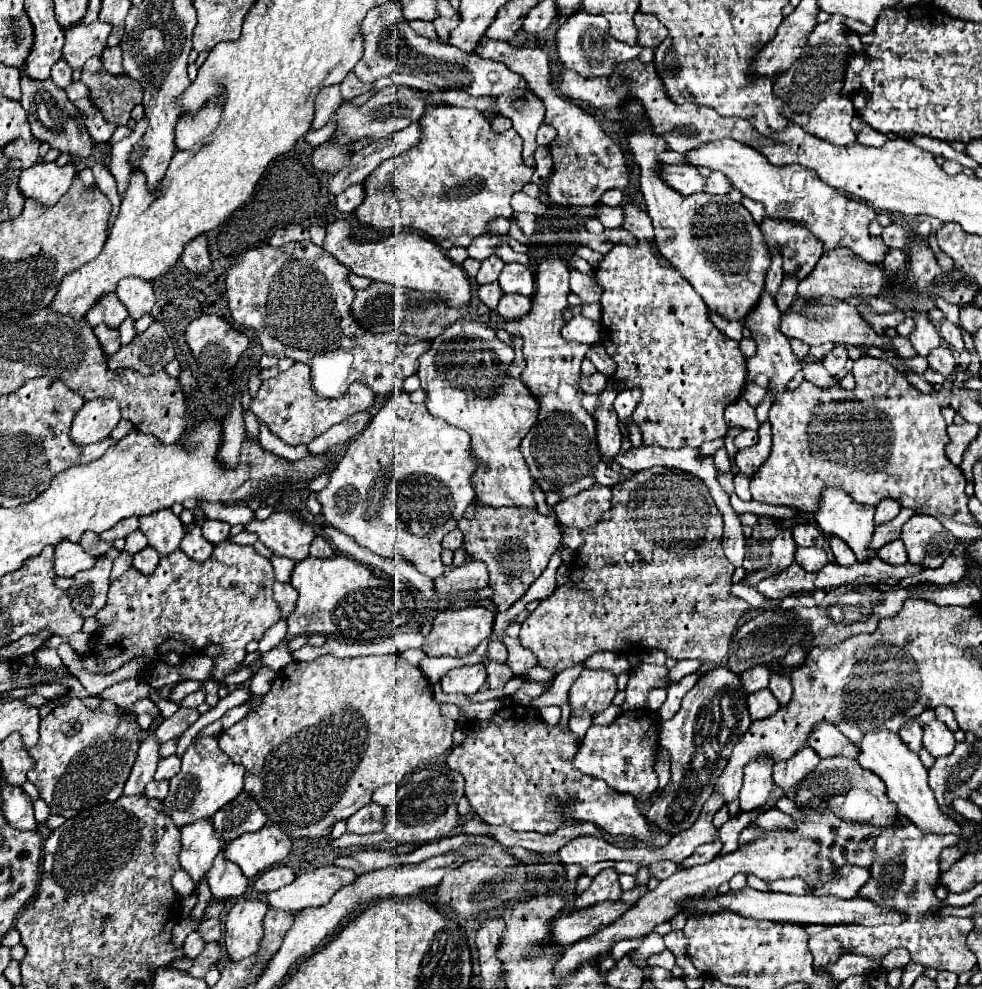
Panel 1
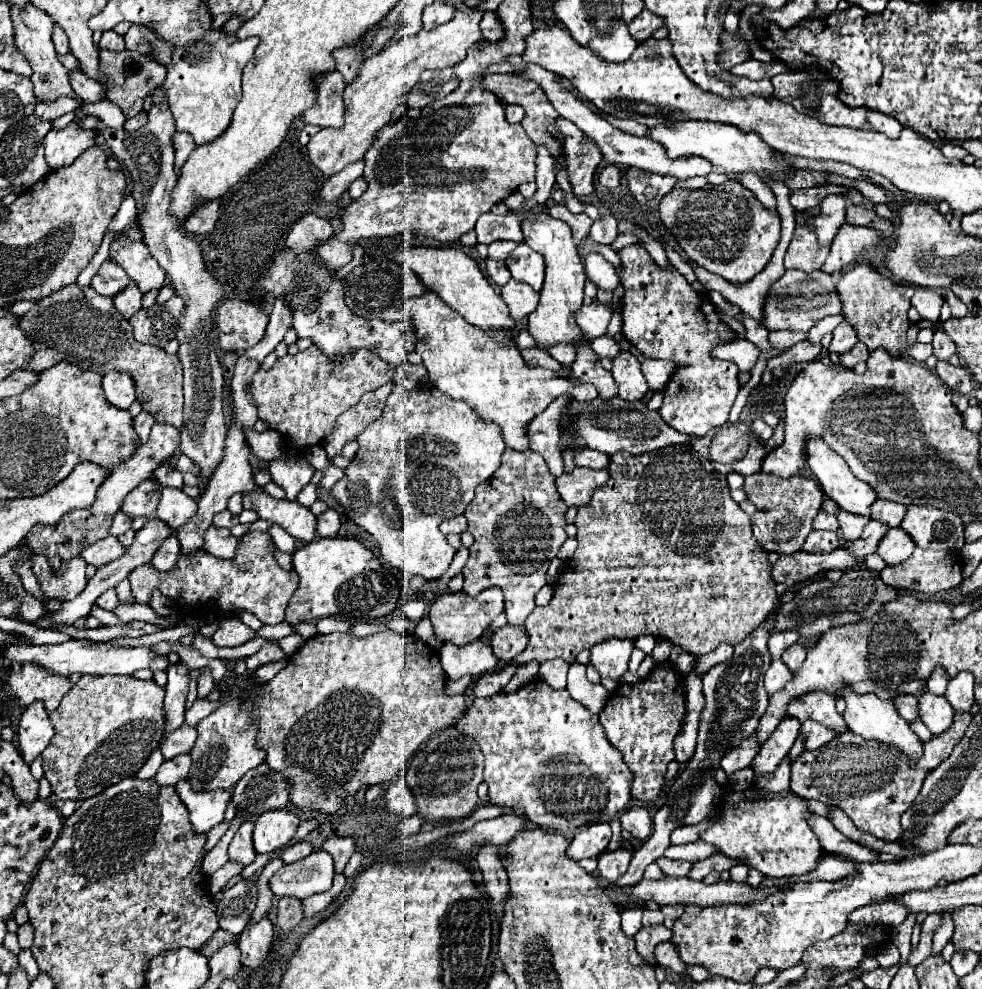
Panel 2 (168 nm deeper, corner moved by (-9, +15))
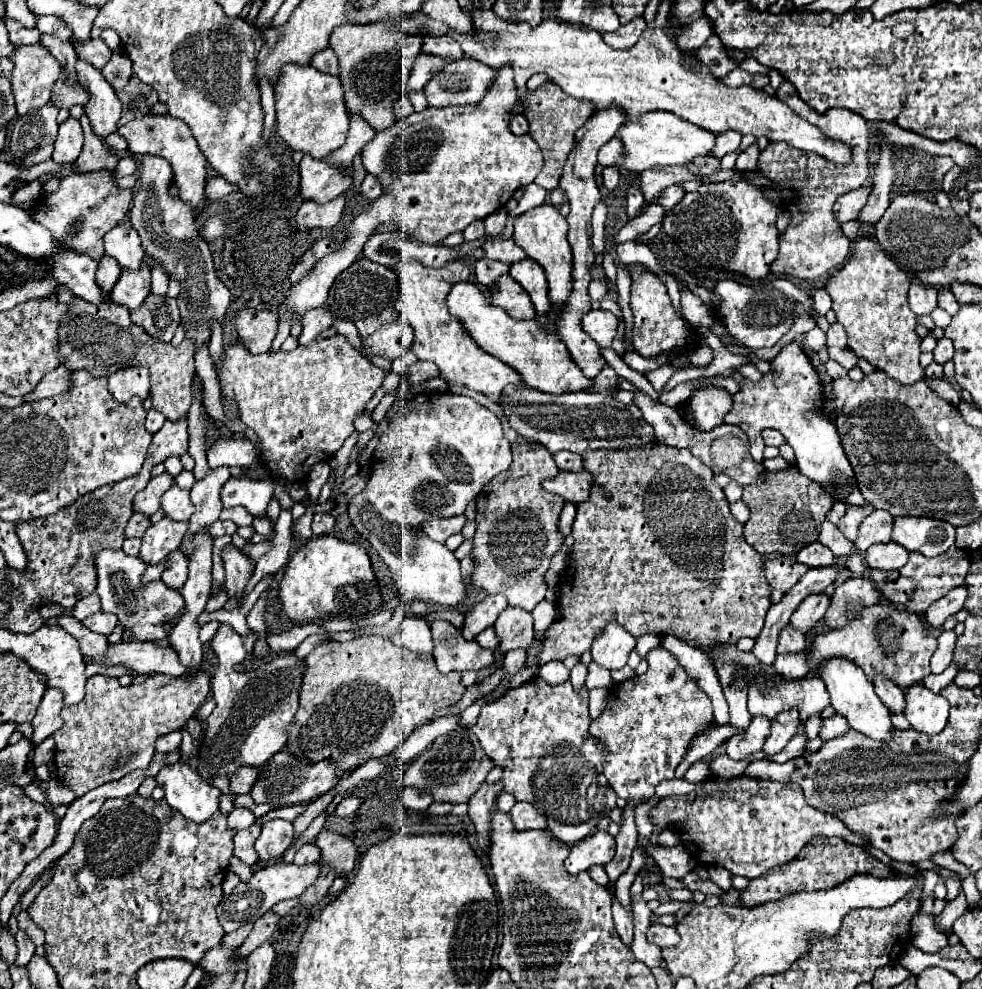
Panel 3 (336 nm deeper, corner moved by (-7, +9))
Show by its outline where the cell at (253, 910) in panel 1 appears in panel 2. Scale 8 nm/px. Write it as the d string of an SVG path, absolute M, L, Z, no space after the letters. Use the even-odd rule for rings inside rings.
M263 918L257 924L247 924L239 934L241 964L245 970L255 970L263 964L273 946L273 924L269 918Z

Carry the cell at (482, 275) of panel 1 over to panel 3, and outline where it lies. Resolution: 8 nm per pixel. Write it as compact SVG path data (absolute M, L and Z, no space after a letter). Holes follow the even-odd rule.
M485 240L483 252L489 260L499 260L505 264L519 262L523 256L527 256L519 246L515 246L513 240Z

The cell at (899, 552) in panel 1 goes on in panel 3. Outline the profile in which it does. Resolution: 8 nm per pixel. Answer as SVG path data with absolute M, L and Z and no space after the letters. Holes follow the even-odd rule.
M887 542L887 544L873 544L867 552L865 552L865 562L867 566L875 568L875 570L883 570L883 572L891 572L891 570L899 570L907 564L909 552L899 546L897 542Z

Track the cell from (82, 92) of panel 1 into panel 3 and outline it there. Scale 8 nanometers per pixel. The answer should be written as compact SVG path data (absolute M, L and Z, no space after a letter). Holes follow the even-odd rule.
M5 18L7 22L7 30L9 30L9 40L11 44L39 44L41 34L37 30L25 30L19 22L13 22L9 18Z

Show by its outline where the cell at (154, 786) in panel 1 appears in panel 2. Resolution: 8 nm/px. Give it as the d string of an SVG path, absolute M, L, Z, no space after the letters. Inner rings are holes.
M187 752L185 756L177 756L173 760L165 760L155 776L157 784L169 784L169 786L175 786L177 780L185 778L187 772L191 768L191 754Z

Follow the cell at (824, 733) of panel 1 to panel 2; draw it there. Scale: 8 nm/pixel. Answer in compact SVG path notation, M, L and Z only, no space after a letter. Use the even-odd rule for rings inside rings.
M807 692L805 696L799 696L797 700L789 702L787 714L801 722L805 722L809 718L817 720L817 722L833 728L835 732L843 734L843 732L847 732L847 726L845 726L843 716L835 710L833 698L835 696L829 692Z

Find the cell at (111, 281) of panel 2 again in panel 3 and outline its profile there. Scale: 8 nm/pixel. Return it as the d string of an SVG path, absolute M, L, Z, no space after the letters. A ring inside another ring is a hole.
M103 256L103 258L99 260L99 268L97 268L97 276L95 276L97 286L99 286L105 294L109 294L109 292L113 290L115 282L119 280L119 276L121 276L121 268L117 266L117 262L115 262L113 258L109 258L109 256Z

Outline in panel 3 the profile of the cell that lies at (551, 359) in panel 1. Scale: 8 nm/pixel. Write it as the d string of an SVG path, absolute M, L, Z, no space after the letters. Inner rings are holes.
M549 204L537 206L535 210L529 210L517 218L513 240L527 252L529 258L533 258L537 264L543 266L549 282L551 308L561 310L573 292L573 254L567 242L567 220L559 214L555 206Z

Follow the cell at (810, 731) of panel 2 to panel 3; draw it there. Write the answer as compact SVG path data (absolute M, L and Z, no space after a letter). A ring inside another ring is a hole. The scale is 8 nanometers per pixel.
M839 714L831 716L831 718L823 718L821 720L821 730L819 730L819 738L825 742L829 738L837 738L843 732L847 732L849 726L847 722L843 722L843 718L839 718Z

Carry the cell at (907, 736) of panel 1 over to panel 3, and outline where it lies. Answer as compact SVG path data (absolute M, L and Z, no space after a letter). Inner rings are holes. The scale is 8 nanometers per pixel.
M875 678L875 692L883 700L883 704L891 710L891 714L903 714L905 710L905 694L899 686L893 682L887 682L887 678Z

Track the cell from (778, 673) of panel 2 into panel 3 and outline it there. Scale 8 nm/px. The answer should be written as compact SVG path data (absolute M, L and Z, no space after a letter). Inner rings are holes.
M805 652L803 654L785 654L785 656L779 654L773 668L783 680L799 680L807 672Z

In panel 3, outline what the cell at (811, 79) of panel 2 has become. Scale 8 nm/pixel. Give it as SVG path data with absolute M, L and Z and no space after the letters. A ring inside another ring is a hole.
M783 80L775 92L775 96L789 108L797 106L795 112L803 120L811 122L813 126L819 126L823 130L823 134L827 134L829 138L839 138L843 142L851 142L851 146L855 146L853 164L847 164L847 166L835 166L821 156L812 152L802 152L781 141L770 141L759 156L757 166L759 166L761 174L767 176L769 180L773 180L773 188L777 192L781 192L781 196L783 196L783 208L791 214L789 228L779 238L779 254L777 254L775 262L771 264L771 270L775 274L783 274L783 276L815 280L815 278L821 278L823 274L827 274L829 270L835 270L837 266L841 266L845 262L845 258L849 256L851 242L841 232L841 226L835 222L831 208L833 208L837 196L841 196L849 190L861 188L865 184L865 180L869 178L869 162L867 162L869 126L859 114L845 110L845 108L831 108L825 114L819 114L819 112L811 110L803 100L797 100L797 98L793 100L795 94L797 94L795 88L787 80Z

